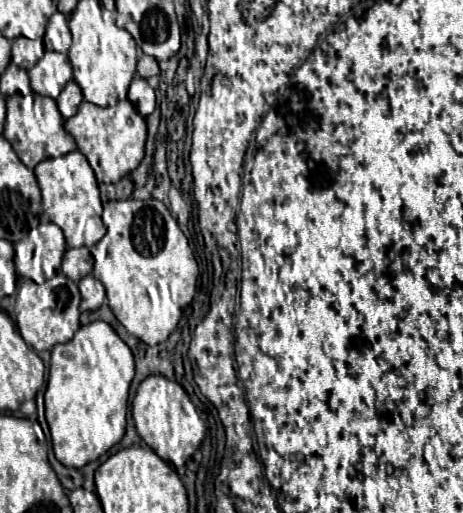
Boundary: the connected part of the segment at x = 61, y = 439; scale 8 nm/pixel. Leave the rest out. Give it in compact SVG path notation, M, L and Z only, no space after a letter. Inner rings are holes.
M106 321L82 325L68 343L52 349L46 385L46 421L52 435L56 459L80 469L108 453L126 433L128 389L134 379L134 357L130 347Z

